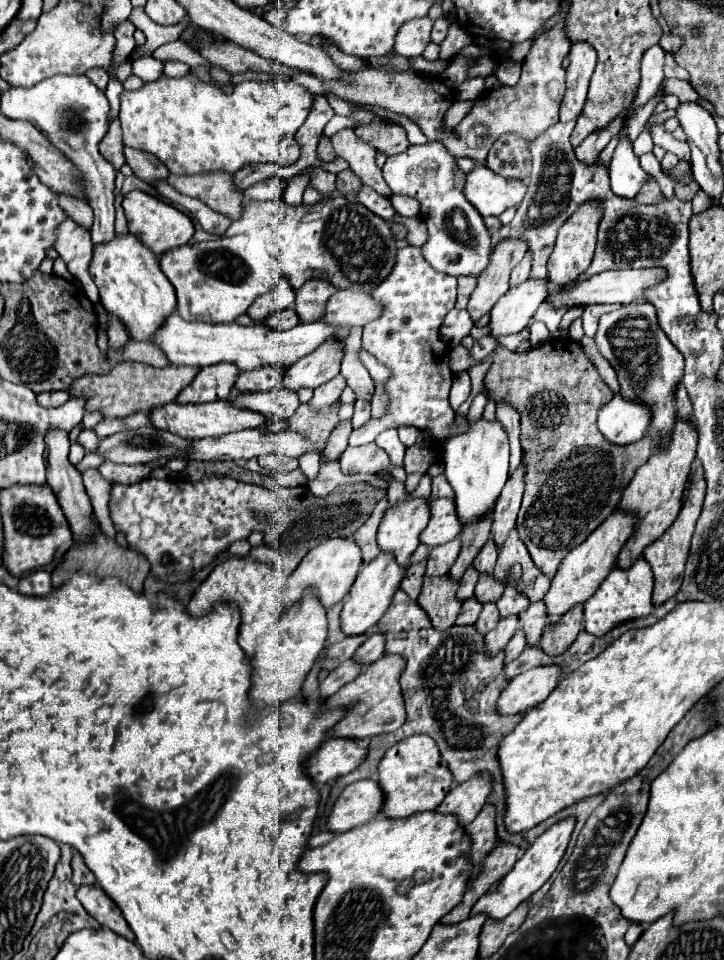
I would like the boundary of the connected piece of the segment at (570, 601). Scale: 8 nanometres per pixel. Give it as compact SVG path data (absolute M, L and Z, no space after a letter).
M616 510L612 516L608 516L608 520L604 524L600 524L600 528L596 528L596 532L592 532L592 536L588 536L588 540L584 540L584 544L574 548L562 560L556 576L552 578L552 586L550 586L548 594L544 596L550 624L556 624L560 620L560 616L564 616L572 606L584 604L598 590L602 580L614 568L614 560L616 560L620 548L624 546L624 542L628 540L628 536L632 534L634 524L636 524L636 518L632 514Z

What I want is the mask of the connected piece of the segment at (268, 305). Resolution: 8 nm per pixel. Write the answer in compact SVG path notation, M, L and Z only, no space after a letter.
M282 278L280 284L278 284L272 292L260 296L260 298L252 304L252 308L248 308L246 314L248 314L256 324L260 324L260 322L264 322L270 314L280 312L280 310L286 310L286 308L294 308L294 288L288 284L286 278Z

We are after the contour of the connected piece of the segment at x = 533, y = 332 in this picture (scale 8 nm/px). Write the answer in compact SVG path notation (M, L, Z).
M534 322L534 324L530 326L530 344L532 344L532 346L542 346L542 344L546 344L550 338L552 338L552 334L548 332L548 328L546 328L542 322Z

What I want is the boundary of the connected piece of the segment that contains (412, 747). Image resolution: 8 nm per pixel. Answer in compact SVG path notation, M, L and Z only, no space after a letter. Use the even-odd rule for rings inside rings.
M410 736L394 744L378 764L378 784L384 794L382 814L388 818L408 818L418 812L434 810L450 790L452 774L440 766L440 750L430 736Z

